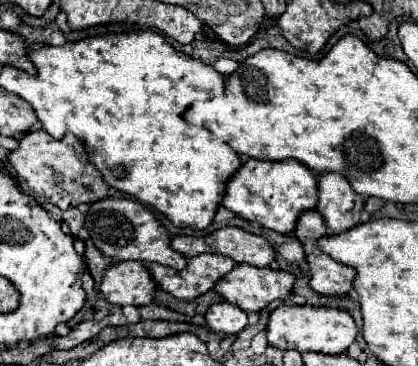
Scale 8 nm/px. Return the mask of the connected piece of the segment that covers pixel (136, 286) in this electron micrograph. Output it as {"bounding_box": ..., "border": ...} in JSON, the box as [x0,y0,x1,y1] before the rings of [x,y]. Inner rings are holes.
{"bounding_box":[101,260,157,306],"border":[[[137,260],[119,262],[107,268],[101,282],[103,296],[117,306],[147,306],[153,300],[155,288],[157,284],[153,282],[149,268]]]}

